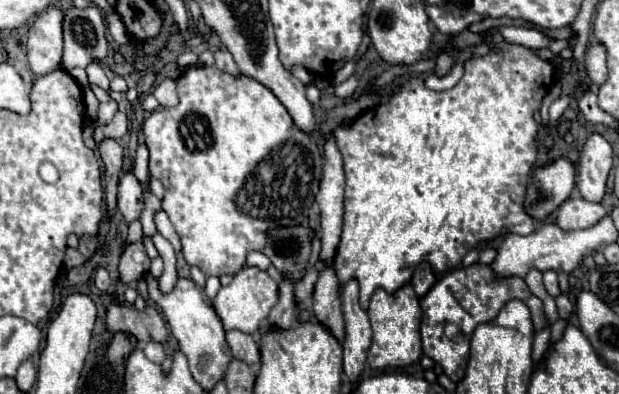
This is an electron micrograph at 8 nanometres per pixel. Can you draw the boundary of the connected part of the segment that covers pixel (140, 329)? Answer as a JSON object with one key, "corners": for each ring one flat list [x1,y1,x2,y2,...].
{"corners":[[113,302,107,310,107,328,111,334,115,332,129,332,139,342,167,342,169,330,165,326,165,320,157,312,157,308,147,306,143,312]]}

